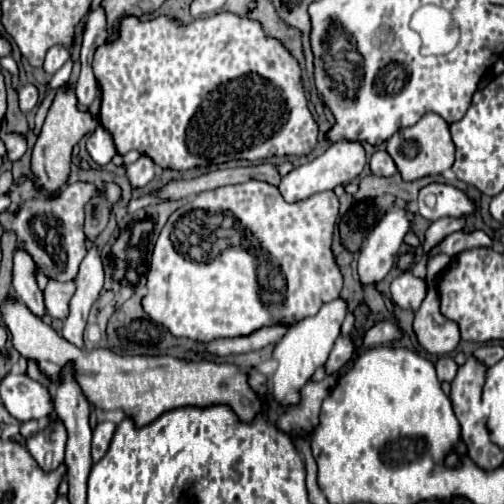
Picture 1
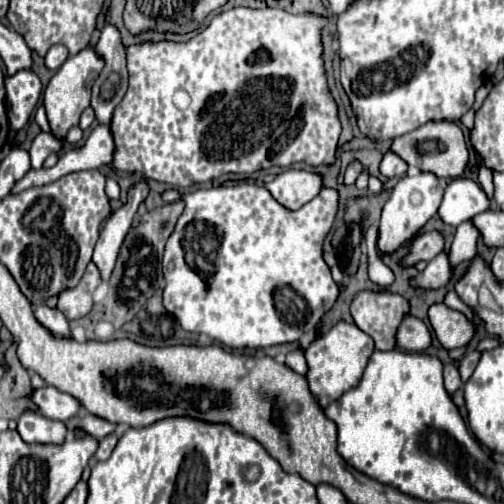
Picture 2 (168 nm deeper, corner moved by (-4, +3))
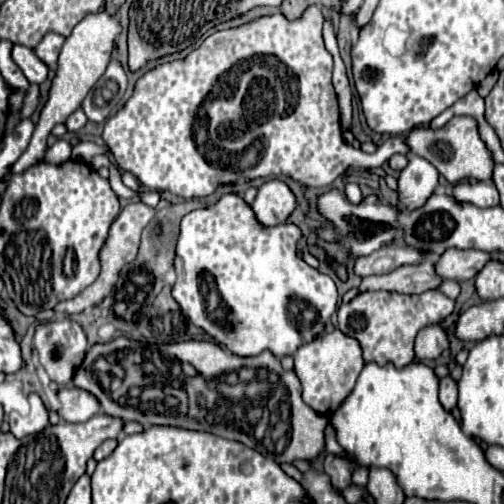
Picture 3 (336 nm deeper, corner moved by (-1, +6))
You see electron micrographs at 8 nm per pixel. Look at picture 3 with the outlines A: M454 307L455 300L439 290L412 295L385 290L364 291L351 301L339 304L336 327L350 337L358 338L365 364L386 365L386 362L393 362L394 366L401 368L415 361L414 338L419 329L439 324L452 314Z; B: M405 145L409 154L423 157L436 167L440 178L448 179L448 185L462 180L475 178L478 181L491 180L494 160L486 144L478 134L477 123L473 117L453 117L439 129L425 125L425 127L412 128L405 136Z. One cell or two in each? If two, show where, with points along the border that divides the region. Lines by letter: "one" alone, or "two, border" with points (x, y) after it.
A: one
B: one

